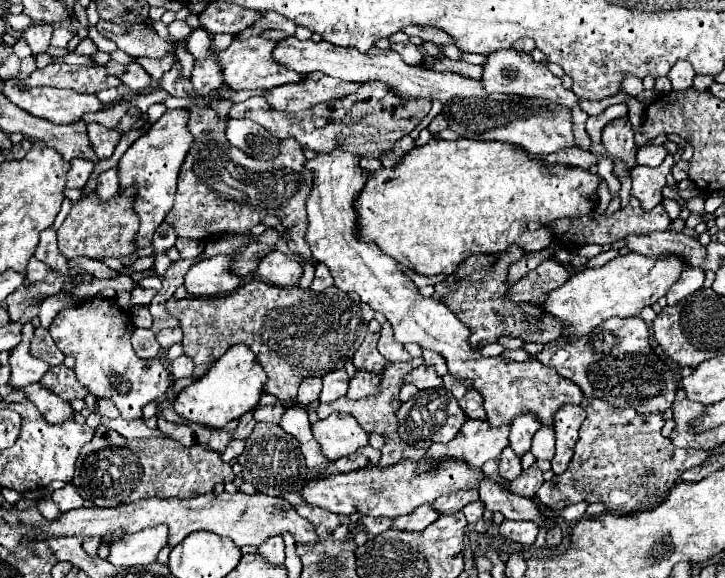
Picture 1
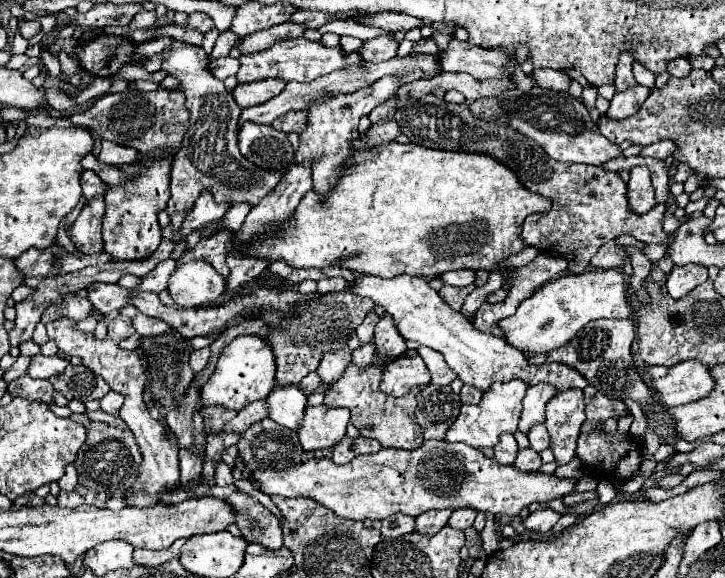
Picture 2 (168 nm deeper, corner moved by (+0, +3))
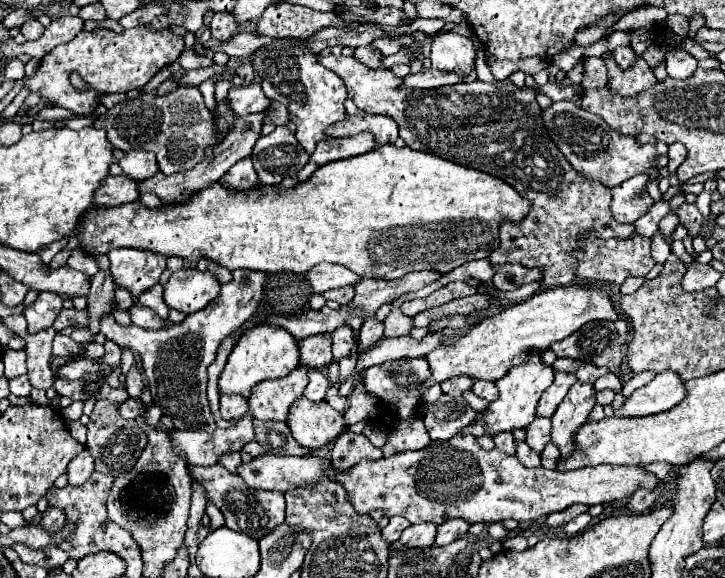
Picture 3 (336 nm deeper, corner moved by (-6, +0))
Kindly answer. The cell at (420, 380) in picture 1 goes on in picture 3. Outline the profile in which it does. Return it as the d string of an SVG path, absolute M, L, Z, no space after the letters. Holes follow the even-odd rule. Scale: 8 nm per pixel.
M400 358L392 362L384 362L380 366L372 366L362 374L362 382L368 392L376 394L390 410L394 410L400 418L410 418L412 410L418 406L422 398L422 382L428 378L428 362L426 358Z

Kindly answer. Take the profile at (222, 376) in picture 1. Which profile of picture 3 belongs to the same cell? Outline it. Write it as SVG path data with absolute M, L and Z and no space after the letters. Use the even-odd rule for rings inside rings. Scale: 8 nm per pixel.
M258 324L242 332L240 342L234 346L228 364L220 376L220 392L222 394L242 394L244 398L250 396L252 386L256 386L262 380L272 380L272 378L282 378L290 370L294 370L300 362L300 352L298 352L298 340L294 336L276 326L276 324Z

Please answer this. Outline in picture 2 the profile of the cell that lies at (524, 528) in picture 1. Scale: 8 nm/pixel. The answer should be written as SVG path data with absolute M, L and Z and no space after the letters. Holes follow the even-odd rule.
M538 509L534 513L530 513L526 519L522 519L524 529L536 531L536 533L546 533L554 527L554 523L560 519L560 513L552 511L552 509Z

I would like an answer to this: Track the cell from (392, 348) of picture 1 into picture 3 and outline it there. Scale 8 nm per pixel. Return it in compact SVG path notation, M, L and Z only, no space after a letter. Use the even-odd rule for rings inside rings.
M394 308L394 310L386 316L384 326L386 326L386 330L384 330L384 336L386 336L386 338L406 336L406 334L410 334L410 330L412 330L412 318L406 316L400 308Z

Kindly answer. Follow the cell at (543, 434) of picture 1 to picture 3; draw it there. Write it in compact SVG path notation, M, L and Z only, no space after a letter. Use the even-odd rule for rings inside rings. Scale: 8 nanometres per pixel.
M536 416L532 424L528 424L526 430L526 442L534 452L542 452L544 446L550 442L550 418Z

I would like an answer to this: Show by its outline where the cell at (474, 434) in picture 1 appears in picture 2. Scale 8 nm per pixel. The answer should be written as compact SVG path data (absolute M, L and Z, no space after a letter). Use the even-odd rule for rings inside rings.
M518 379L508 383L494 383L490 393L486 393L478 405L462 405L458 419L452 423L450 431L446 433L446 441L448 443L462 441L462 443L470 443L476 449L484 449L484 447L494 447L500 441L502 433L516 433L526 389L528 385Z

